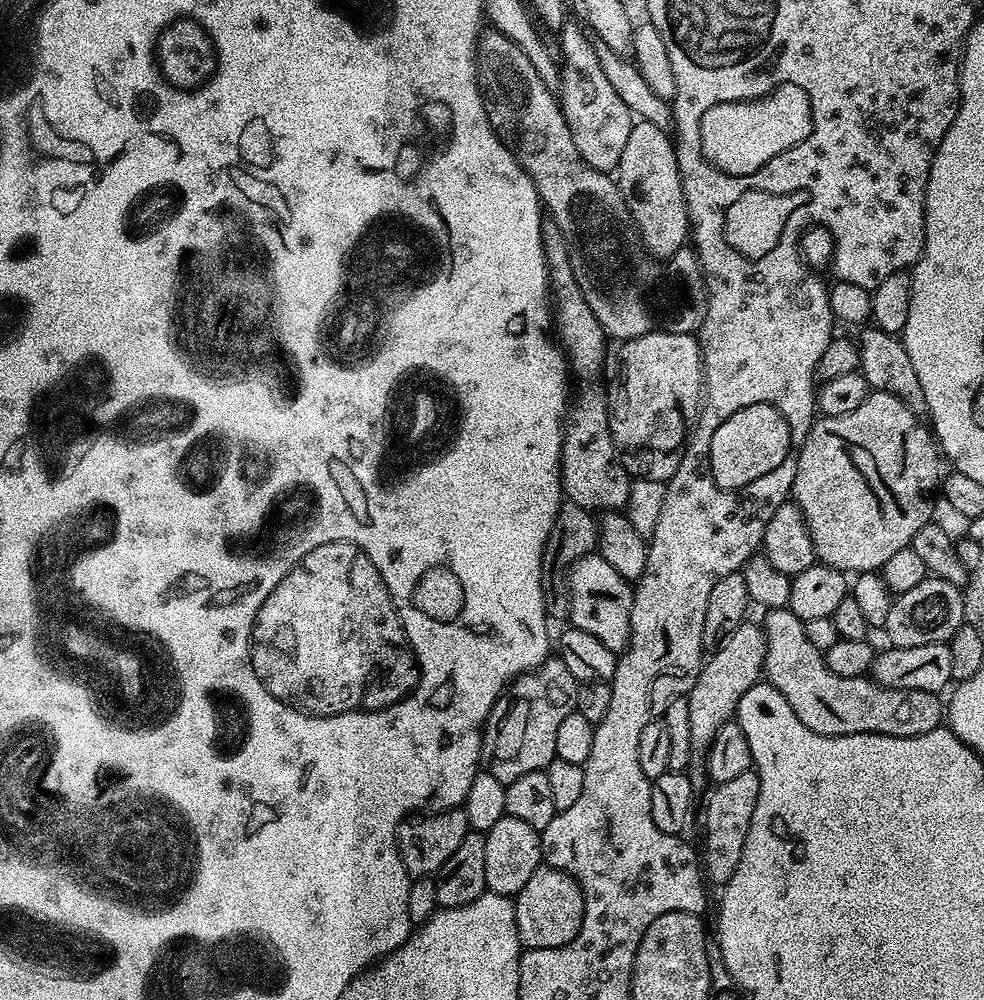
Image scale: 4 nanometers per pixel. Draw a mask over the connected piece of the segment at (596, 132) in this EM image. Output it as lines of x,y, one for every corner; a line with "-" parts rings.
568,22
558,32
560,44
564,47
564,64
562,60
559,69
558,99
570,126
574,146
578,146
578,154
582,154
584,161
594,166
594,170
612,174
617,171
622,150
629,140
634,115
610,86
609,79
599,66
593,37
581,28

